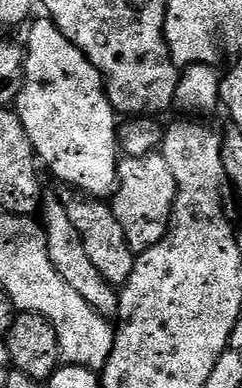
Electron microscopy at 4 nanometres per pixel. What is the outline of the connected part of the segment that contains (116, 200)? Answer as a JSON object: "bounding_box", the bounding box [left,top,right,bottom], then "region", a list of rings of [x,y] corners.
{"bounding_box":[110,154,177,254],"region":[[[162,154],[120,159],[119,182],[110,205],[117,222],[121,222],[121,230],[125,230],[125,238],[132,252],[138,254],[149,250],[157,246],[161,238],[165,238],[176,198],[177,182],[173,178],[173,170],[169,170],[169,162],[165,162]]]}

